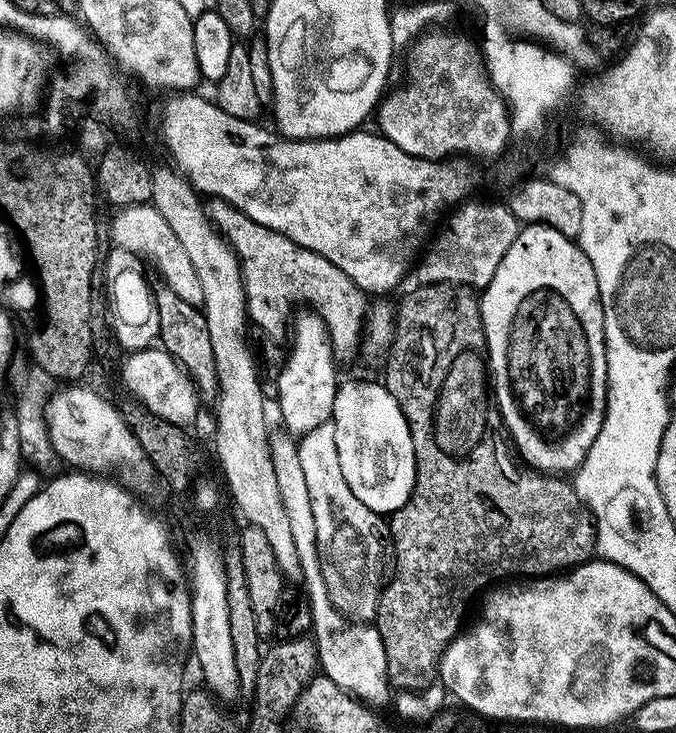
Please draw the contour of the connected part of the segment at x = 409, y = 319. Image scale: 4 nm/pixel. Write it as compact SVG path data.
M416 286L413 292L394 308L392 341L387 353L386 370L382 377L385 388L395 400L397 407L401 410L405 424L409 432L409 447L413 455L413 485L412 494L404 503L403 507L391 513L390 548L396 551L396 568L400 573L392 580L388 589L385 587L379 593L374 604L374 616L376 621L374 627L380 635L384 647L383 667L386 669L386 680L396 688L420 688L428 680L428 675L435 673L438 661L444 647L452 640L454 630L461 627L460 615L463 614L463 604L475 594L479 593L485 586L499 581L501 578L547 578L561 570L571 570L577 564L587 564L594 556L594 545L596 542L596 526L587 508L581 505L580 499L576 497L573 485L568 484L567 479L555 478L547 474L541 474L531 470L518 470L510 456L511 451L505 444L497 444L495 434L486 423L485 398L488 398L488 390L480 380L476 380L476 354L472 350L470 342L471 332L458 324L458 316L454 307L450 306L448 296L443 287L440 286Z

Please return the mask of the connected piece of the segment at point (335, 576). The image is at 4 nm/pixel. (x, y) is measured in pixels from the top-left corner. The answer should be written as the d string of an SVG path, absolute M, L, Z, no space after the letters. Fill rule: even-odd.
M320 430L320 438L310 438L310 432L303 433L299 437L299 447L298 457L303 477L306 478L317 530L316 544L319 548L321 574L325 579L329 598L341 615L364 618L367 612L369 615L374 593L381 587L380 571L384 568L384 548L386 552L385 537L384 540L380 537L381 517L362 506L362 502L354 498L350 486L346 486L346 478L342 478L342 466L338 466L338 454L331 431Z

